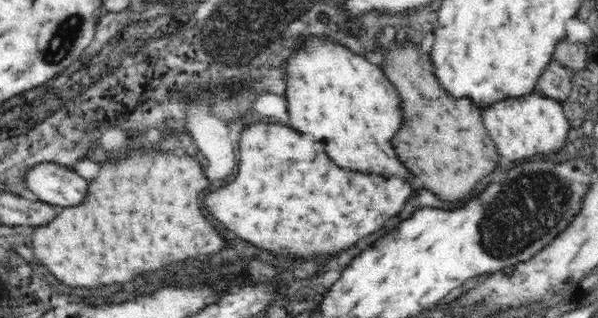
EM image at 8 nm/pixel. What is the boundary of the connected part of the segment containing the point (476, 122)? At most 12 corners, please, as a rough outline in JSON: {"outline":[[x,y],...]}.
{"outline":[[410,38],[382,70],[394,148],[426,190],[460,200],[498,166],[472,102],[452,100]]}

